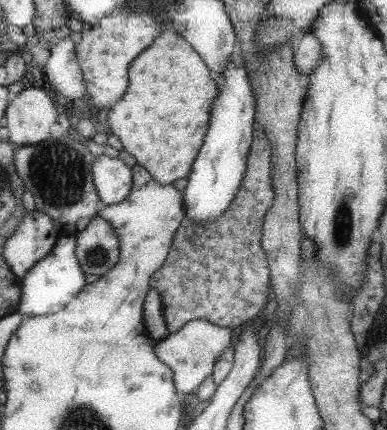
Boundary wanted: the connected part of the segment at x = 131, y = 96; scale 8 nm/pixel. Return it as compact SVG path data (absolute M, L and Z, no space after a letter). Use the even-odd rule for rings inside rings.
M168 27L127 68L128 86L125 95L104 111L110 134L120 140L123 150L132 154L136 165L142 166L158 184L171 184L191 173L194 156L203 146L210 124L211 107L215 102L217 84L212 82L206 62L174 29Z

